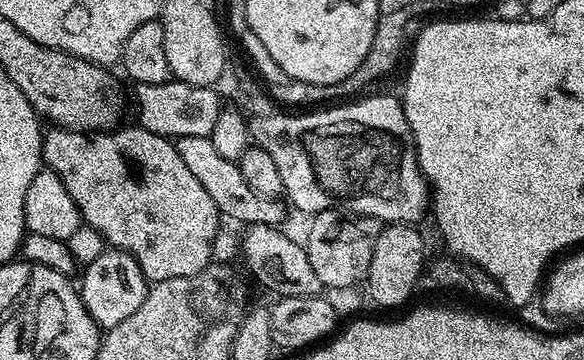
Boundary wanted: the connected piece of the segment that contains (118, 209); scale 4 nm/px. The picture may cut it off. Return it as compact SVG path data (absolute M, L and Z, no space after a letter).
M121 126L108 132L72 132L69 128L50 127L41 142L44 167L67 186L67 194L75 198L82 221L95 229L106 245L131 253L135 262L139 262L146 280L156 282L199 274L214 259L213 243L217 240L219 221L215 202L211 202L195 174L187 170L172 139L140 126L132 127Z

